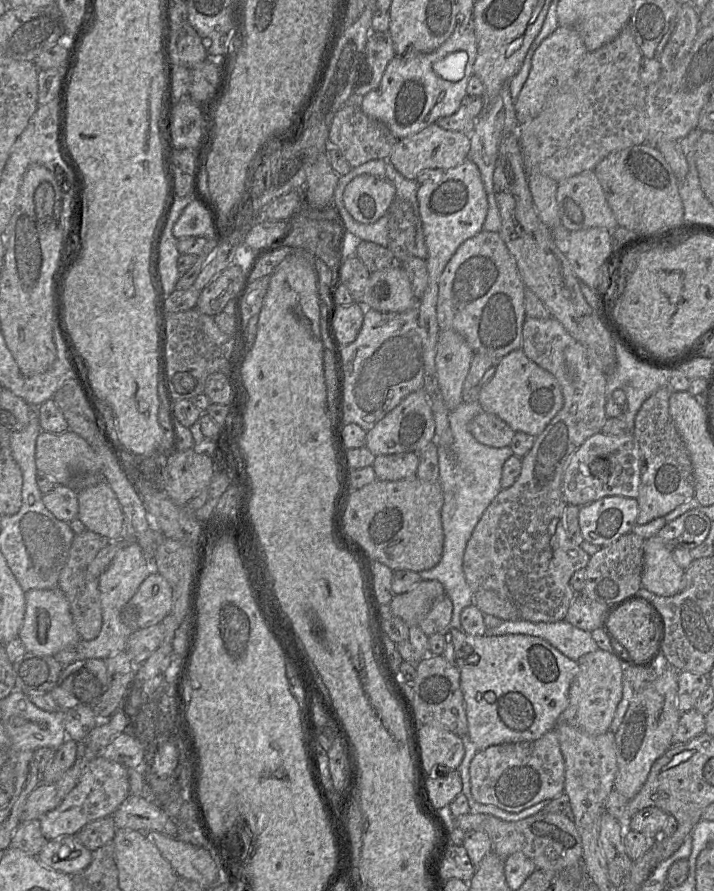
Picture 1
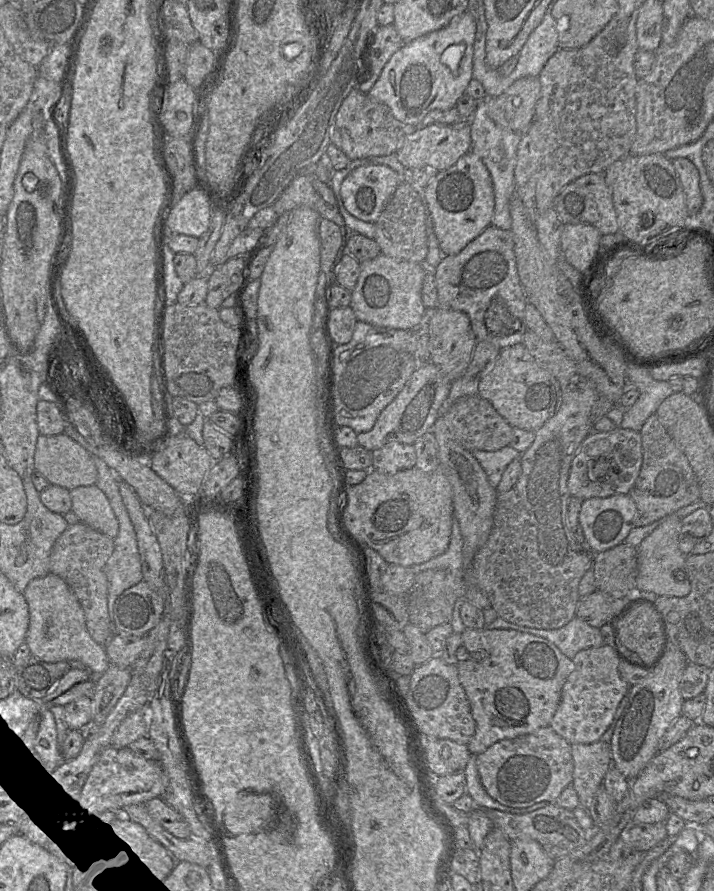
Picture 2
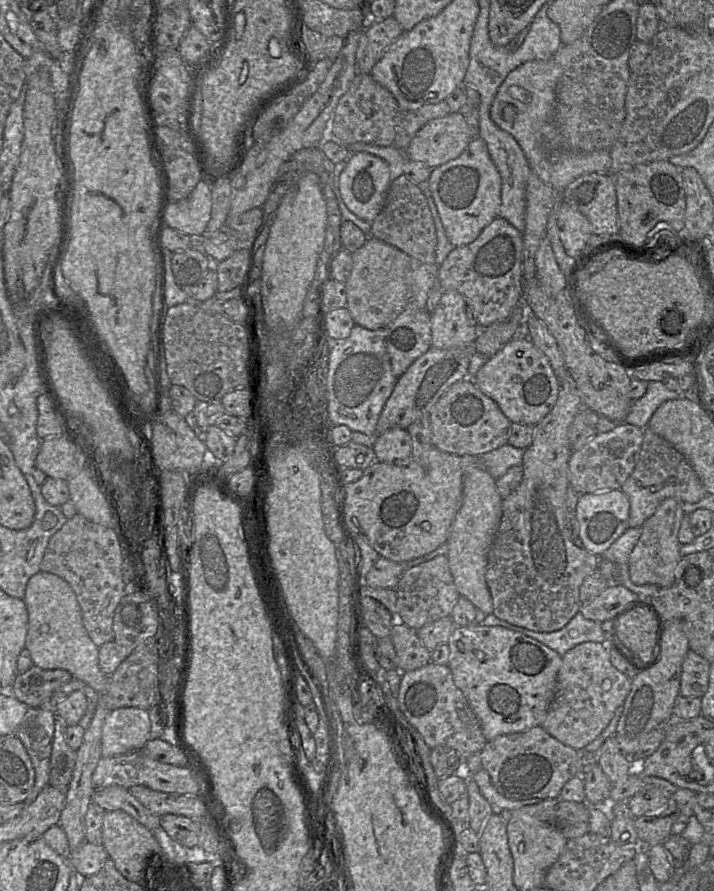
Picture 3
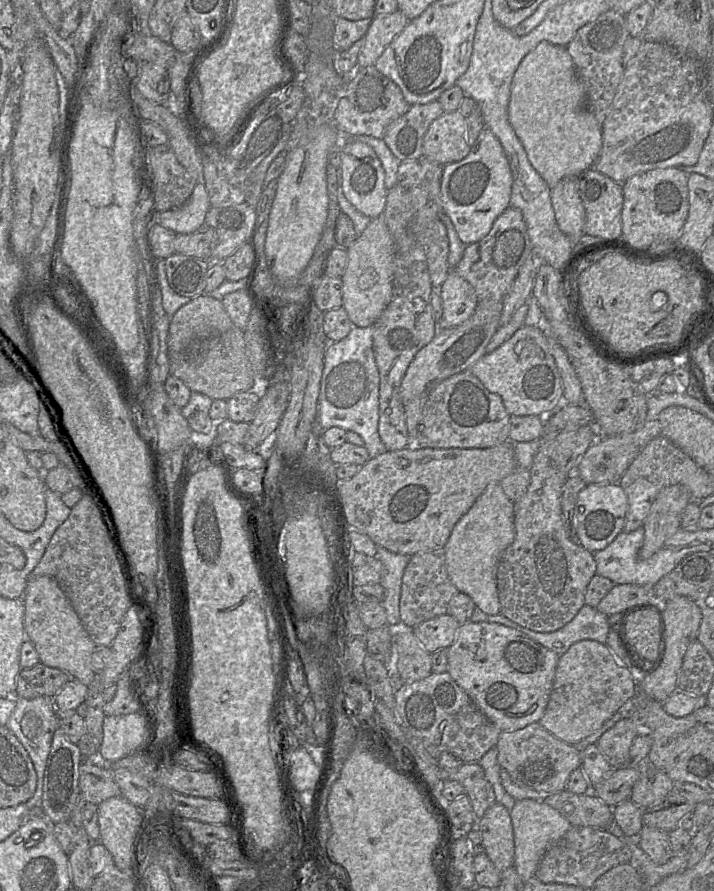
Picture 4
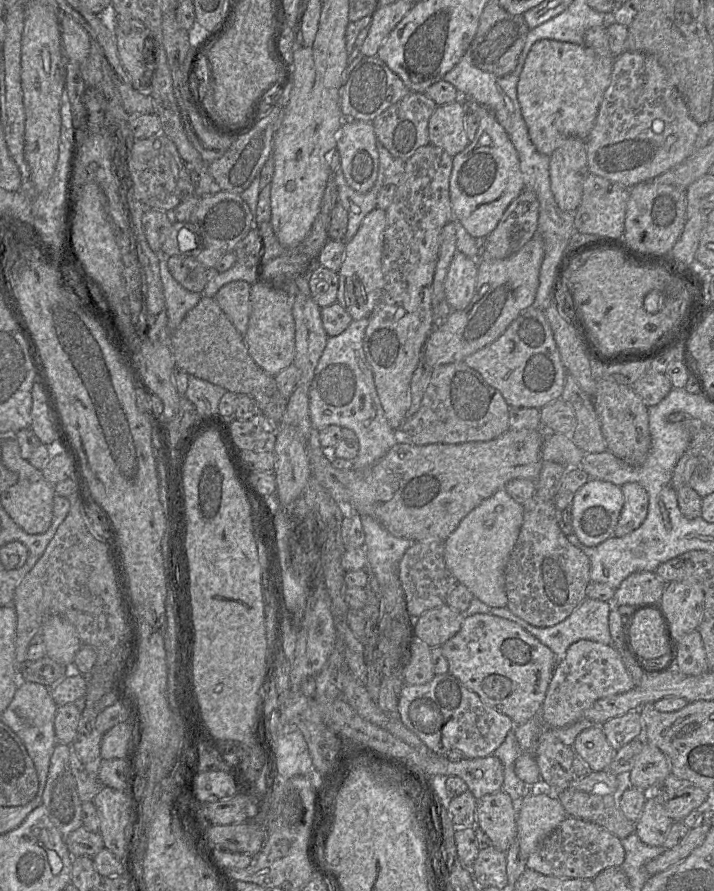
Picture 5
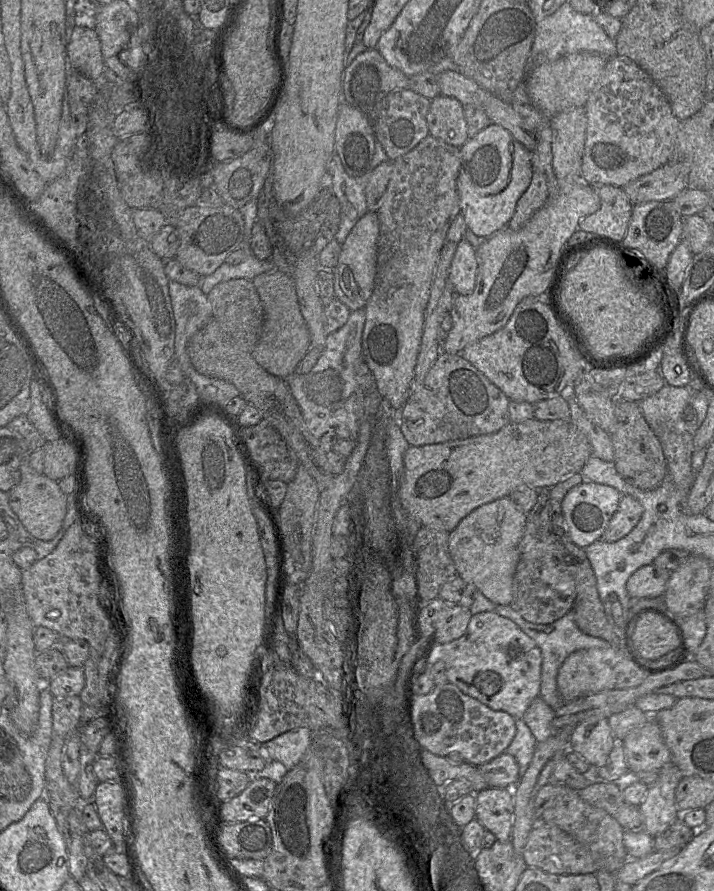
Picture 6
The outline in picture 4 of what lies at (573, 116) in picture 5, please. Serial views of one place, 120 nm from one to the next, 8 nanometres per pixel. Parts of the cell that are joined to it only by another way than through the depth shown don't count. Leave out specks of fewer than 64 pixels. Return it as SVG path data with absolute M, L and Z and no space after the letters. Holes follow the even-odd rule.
M542 41L522 59L510 85L508 118L531 165L550 188L555 187L566 177L578 177L583 171L593 167L600 156L602 150L601 123L588 104L585 85L579 78L565 46Z

